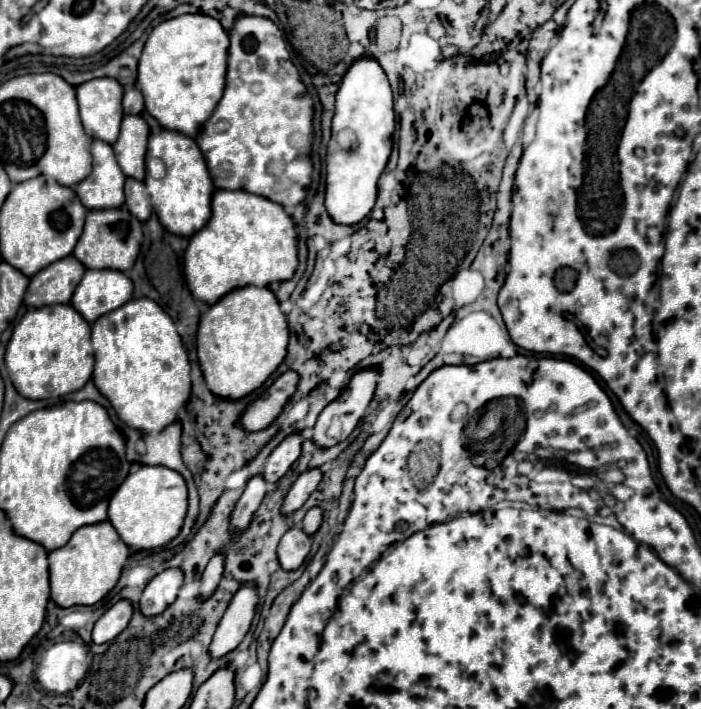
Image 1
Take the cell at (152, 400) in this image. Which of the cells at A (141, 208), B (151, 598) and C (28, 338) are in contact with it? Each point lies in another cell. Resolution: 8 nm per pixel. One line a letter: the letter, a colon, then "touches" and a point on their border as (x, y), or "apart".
A: apart
B: apart
C: touches (93, 351)

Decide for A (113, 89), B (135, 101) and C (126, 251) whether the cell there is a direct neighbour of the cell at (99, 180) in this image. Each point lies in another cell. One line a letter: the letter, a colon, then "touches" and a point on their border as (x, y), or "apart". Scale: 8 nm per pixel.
A: touches (103, 140)
B: apart
C: touches (105, 207)

